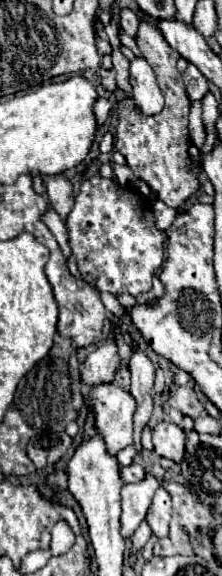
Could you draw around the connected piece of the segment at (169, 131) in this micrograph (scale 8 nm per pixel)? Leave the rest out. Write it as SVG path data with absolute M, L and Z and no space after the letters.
M148 20L140 22L136 44L158 78L158 86L166 98L166 106L160 114L146 116L138 110L134 100L124 98L120 102L120 124L116 128L116 150L126 158L136 178L142 178L154 192L158 192L158 198L164 204L172 208L180 208L192 194L198 192L198 186L200 186L198 184L200 168L190 166L190 156L188 156L190 100L186 96L182 74L176 70L176 62L180 54L174 52L174 48L166 44L162 32L158 32L158 28L154 28L154 24Z

